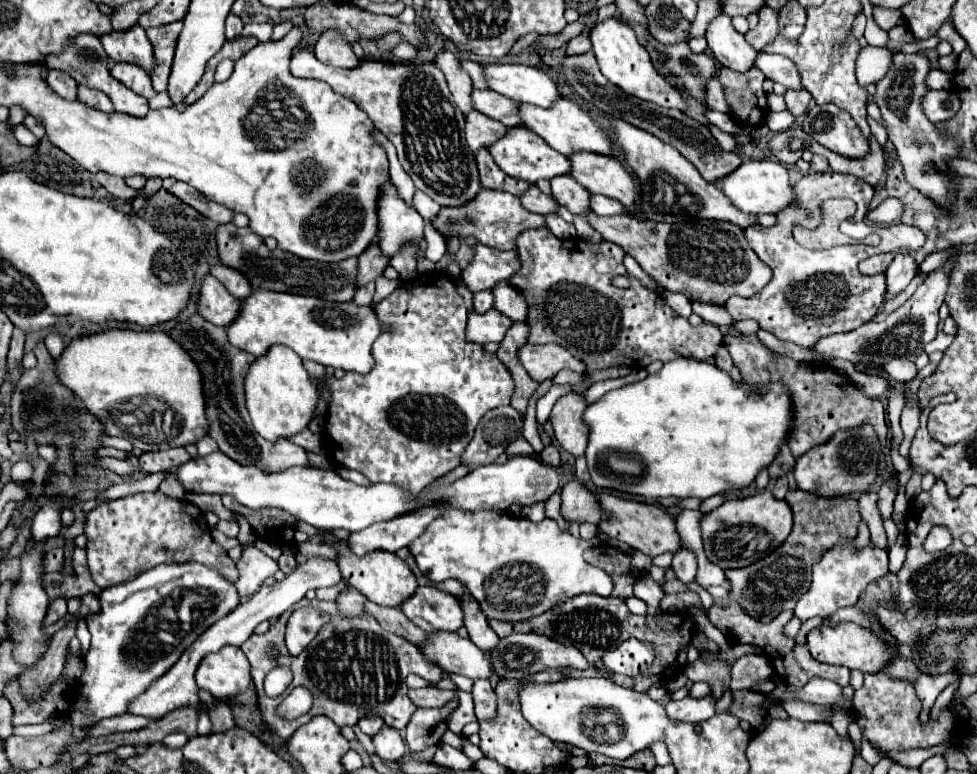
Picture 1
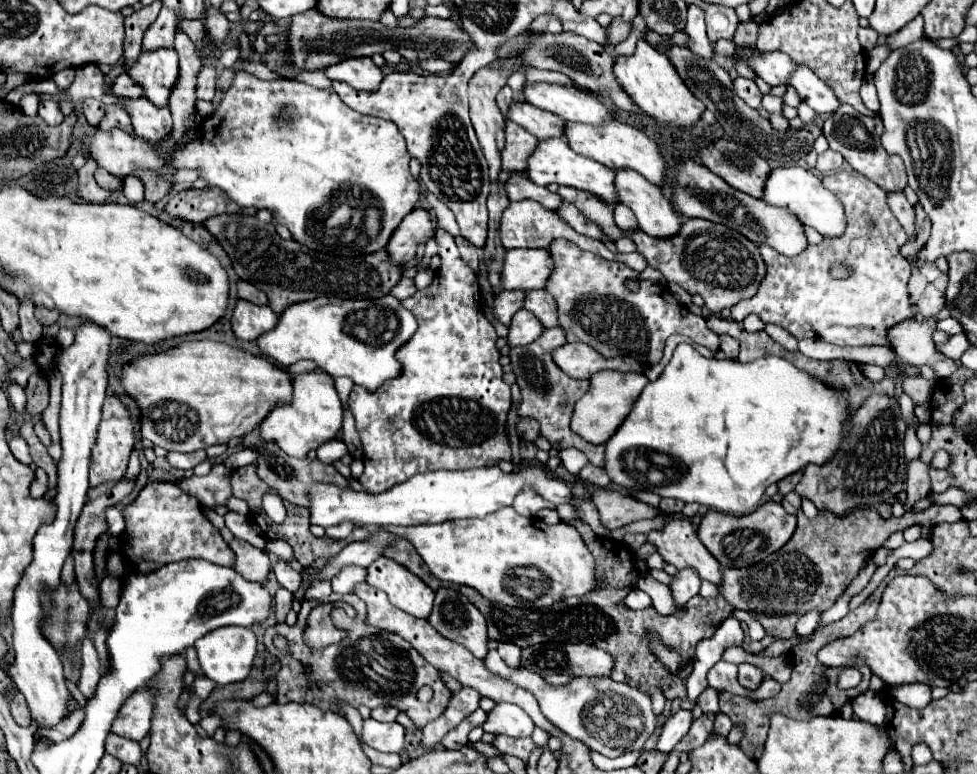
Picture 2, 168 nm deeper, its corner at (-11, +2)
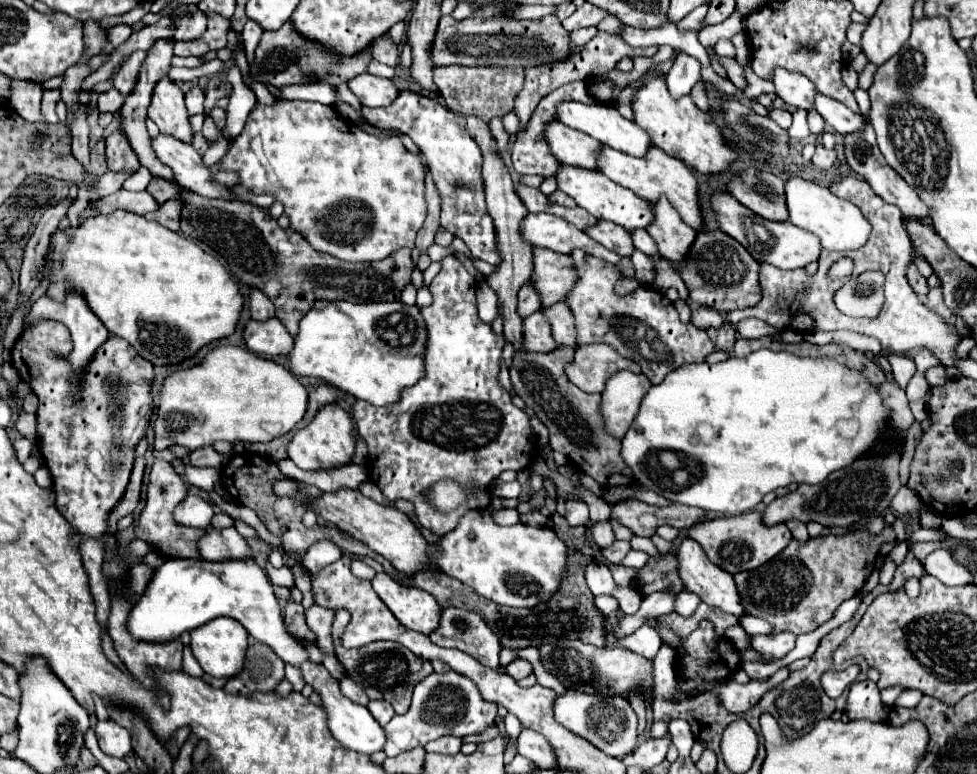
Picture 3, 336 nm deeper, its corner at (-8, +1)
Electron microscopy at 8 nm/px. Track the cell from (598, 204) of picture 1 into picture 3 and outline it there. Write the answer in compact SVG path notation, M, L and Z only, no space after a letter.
M630 230L630 236L632 236L632 242L634 242L634 248L642 250L646 256L658 252L656 242L650 238L650 234L646 230Z

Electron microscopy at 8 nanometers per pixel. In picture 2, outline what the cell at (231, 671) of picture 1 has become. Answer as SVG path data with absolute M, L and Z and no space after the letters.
M241 627L215 629L213 633L207 633L199 641L195 641L201 669L203 669L205 677L213 679L217 685L229 685L229 683L237 683L237 681L247 679L247 675L253 667L255 647L257 647L255 633L251 629L241 629Z

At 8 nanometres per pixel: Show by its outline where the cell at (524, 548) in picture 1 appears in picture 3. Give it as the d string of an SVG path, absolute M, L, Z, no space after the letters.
M468 510L458 526L436 542L428 542L428 556L444 574L458 578L476 594L504 606L532 608L558 590L568 566L566 544L548 526L500 526L486 510Z

